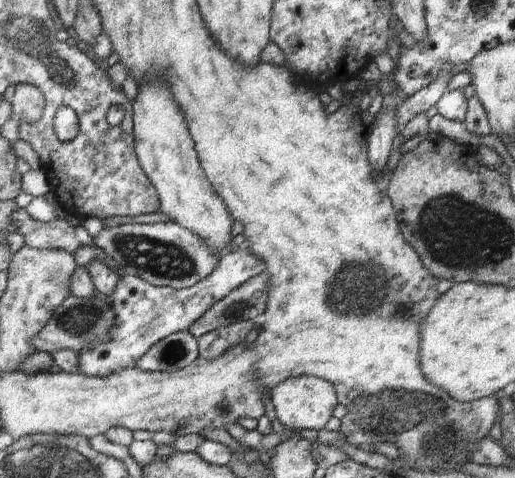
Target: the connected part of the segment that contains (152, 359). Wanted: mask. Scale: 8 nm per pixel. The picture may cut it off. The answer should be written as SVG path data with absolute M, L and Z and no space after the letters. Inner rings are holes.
M179 331L156 342L137 367L146 371L171 372L191 364L199 356L197 339L189 331Z

